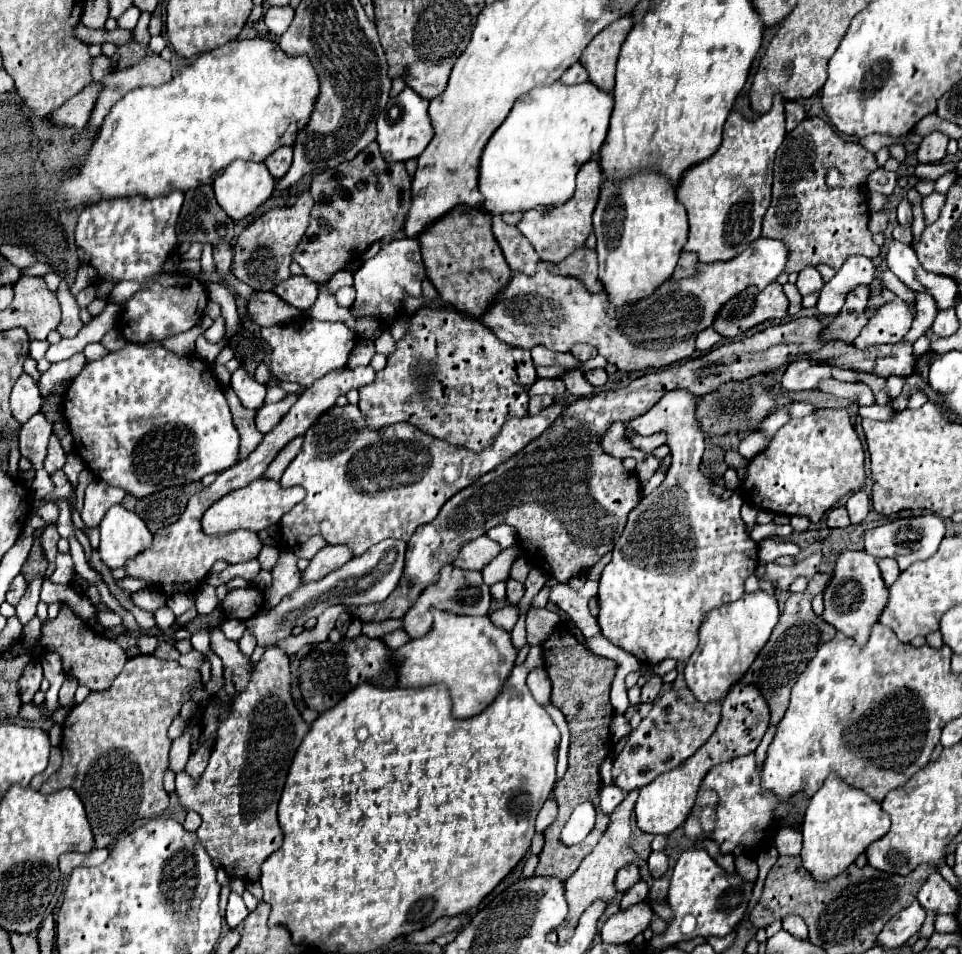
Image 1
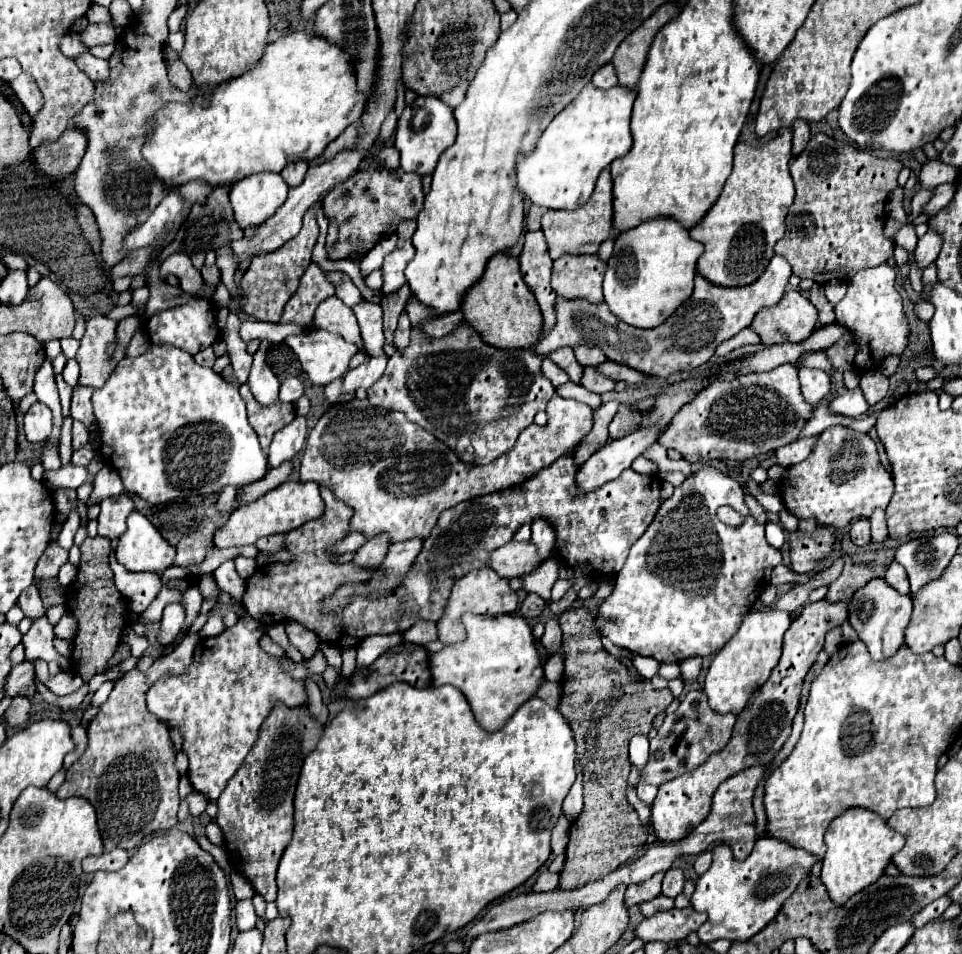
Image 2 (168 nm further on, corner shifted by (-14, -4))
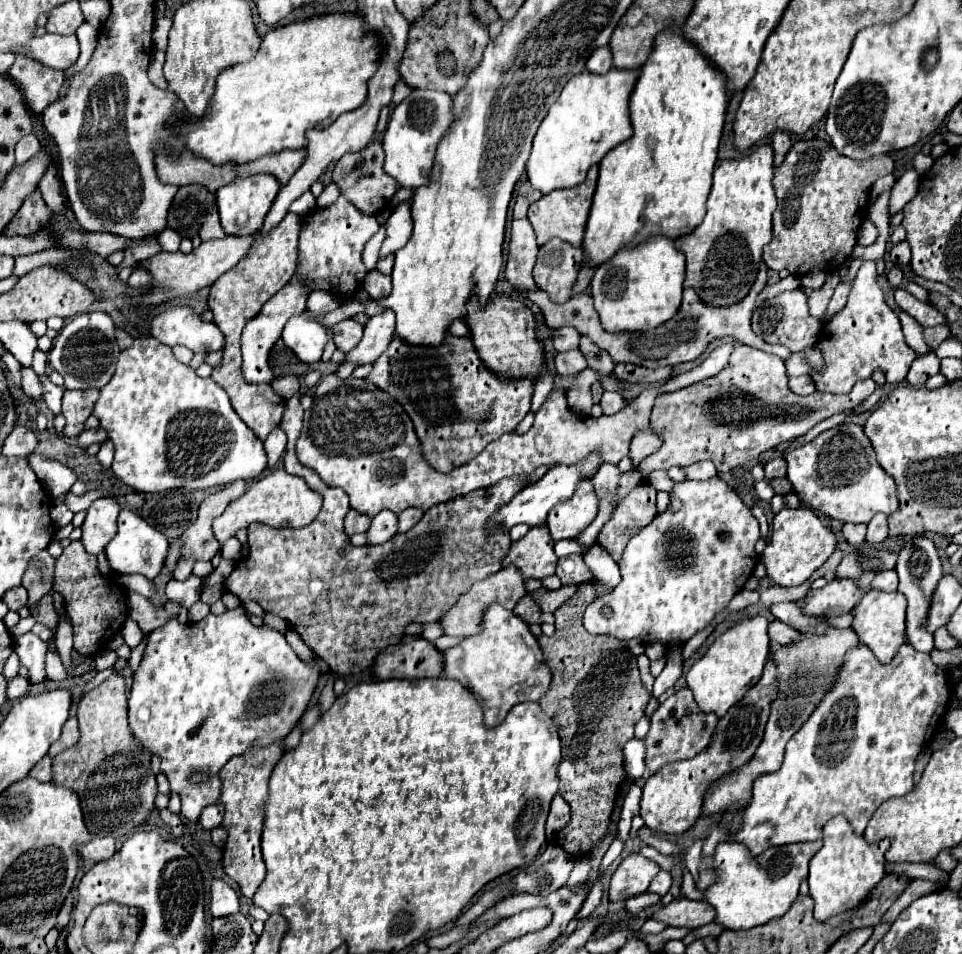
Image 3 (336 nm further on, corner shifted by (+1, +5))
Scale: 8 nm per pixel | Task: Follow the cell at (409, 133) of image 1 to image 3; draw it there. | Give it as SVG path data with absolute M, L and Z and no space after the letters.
M413 91L403 99L391 113L385 129L383 149L385 149L385 173L397 179L399 187L417 189L429 181L429 171L433 165L433 155L439 139L451 121L451 95L443 91Z

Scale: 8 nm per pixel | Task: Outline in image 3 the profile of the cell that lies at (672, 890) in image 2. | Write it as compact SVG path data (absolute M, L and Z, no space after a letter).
M659 871L657 875L655 875L655 879L651 881L651 885L649 885L649 891L651 893L657 893L657 895L665 895L667 891L669 891L669 887L671 887L671 873L667 873L667 871Z

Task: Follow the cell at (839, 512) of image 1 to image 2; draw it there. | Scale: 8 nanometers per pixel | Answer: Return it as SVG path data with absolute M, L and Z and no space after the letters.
M856 520L852 522L850 526L850 538L856 546L866 546L872 542L872 536L870 536L870 522L868 520Z

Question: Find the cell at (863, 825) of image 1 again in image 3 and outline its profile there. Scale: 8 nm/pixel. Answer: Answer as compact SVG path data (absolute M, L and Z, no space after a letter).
M833 817L823 829L823 847L809 861L809 895L815 901L815 919L825 921L841 911L857 907L885 875L885 851L889 839L867 843L863 835L853 833L845 817Z

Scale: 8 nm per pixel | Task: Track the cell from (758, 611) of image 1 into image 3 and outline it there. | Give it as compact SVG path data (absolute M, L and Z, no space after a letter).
M761 615L745 617L725 633L721 633L707 653L689 669L687 687L693 691L695 701L703 713L717 713L723 717L731 705L735 705L749 687L759 681L767 655L769 655L769 621Z

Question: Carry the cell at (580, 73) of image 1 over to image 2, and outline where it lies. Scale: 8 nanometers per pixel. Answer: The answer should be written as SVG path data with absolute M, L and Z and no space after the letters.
M608 62L608 66L602 66L602 68L592 76L592 84L598 86L598 88L604 88L604 90L618 86L618 78L616 78L614 72L616 72L616 70L614 70L614 64Z

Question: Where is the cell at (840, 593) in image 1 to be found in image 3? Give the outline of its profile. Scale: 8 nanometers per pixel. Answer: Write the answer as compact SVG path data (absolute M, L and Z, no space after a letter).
M869 589L861 595L861 599L857 601L857 605L851 611L851 615L853 615L851 627L855 629L859 641L863 645L867 645L881 663L889 663L893 659L895 651L905 643L903 641L905 607L907 607L907 601L901 593L897 593L897 591L887 593L887 591L879 591L879 589Z

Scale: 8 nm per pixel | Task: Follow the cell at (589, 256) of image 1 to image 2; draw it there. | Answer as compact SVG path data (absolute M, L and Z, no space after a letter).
M566 254L554 262L552 288L562 298L584 298L592 304L600 304L604 272L606 264L598 256Z

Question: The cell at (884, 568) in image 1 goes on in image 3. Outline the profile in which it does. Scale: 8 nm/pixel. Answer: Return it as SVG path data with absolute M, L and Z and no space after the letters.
M893 569L877 573L877 577L873 579L871 587L881 589L881 591L895 591L897 589L897 573Z

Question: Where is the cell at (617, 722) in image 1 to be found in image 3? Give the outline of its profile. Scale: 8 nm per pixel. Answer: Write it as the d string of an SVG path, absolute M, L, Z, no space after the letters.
M637 737L629 739L629 743L625 743L625 747L623 747L623 765L625 765L629 779L637 781L643 775L643 771L645 771L643 757L645 757L643 741Z

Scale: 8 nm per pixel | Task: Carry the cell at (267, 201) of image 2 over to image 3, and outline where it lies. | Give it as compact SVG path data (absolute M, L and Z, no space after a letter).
M251 175L245 179L235 179L229 185L223 185L217 189L217 209L221 217L221 225L227 235L251 235L255 233L263 219L265 213L269 211L277 191L279 191L279 181L273 175Z

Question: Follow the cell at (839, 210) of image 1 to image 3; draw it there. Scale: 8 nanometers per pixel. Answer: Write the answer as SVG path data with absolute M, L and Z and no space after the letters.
M799 139L789 149L785 163L775 169L777 209L773 213L773 239L763 249L763 261L773 271L787 269L803 277L813 269L837 271L857 245L857 231L867 219L871 185L893 171L889 155L853 161L823 139Z

